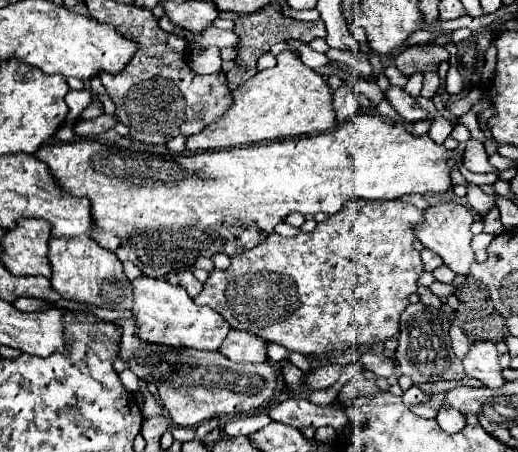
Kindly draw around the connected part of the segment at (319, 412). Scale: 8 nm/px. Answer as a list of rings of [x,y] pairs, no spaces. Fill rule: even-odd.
[[[305,399],[283,401],[269,411],[269,417],[273,421],[285,423],[285,425],[291,425],[291,427],[297,427],[297,429],[307,427],[307,425],[311,425],[315,429],[331,425],[331,427],[339,429],[339,427],[349,423],[345,405],[339,405],[339,403],[315,405],[315,403],[309,403]]]

